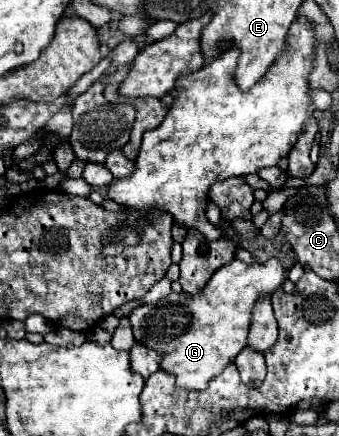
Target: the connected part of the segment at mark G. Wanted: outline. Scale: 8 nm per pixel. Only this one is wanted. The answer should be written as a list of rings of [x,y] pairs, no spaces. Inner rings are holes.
[[[269,258],[263,264],[245,264],[241,260],[233,260],[231,264],[219,268],[205,284],[205,288],[195,296],[187,298],[185,292],[179,294],[171,292],[167,298],[161,298],[155,304],[143,304],[135,308],[129,316],[135,340],[141,340],[147,348],[155,348],[165,354],[161,360],[161,368],[175,374],[177,384],[181,388],[205,390],[209,380],[215,378],[229,362],[233,362],[235,356],[247,346],[253,306],[259,302],[261,296],[269,296],[275,290],[279,290],[283,282],[285,282],[285,268],[277,258]]]

